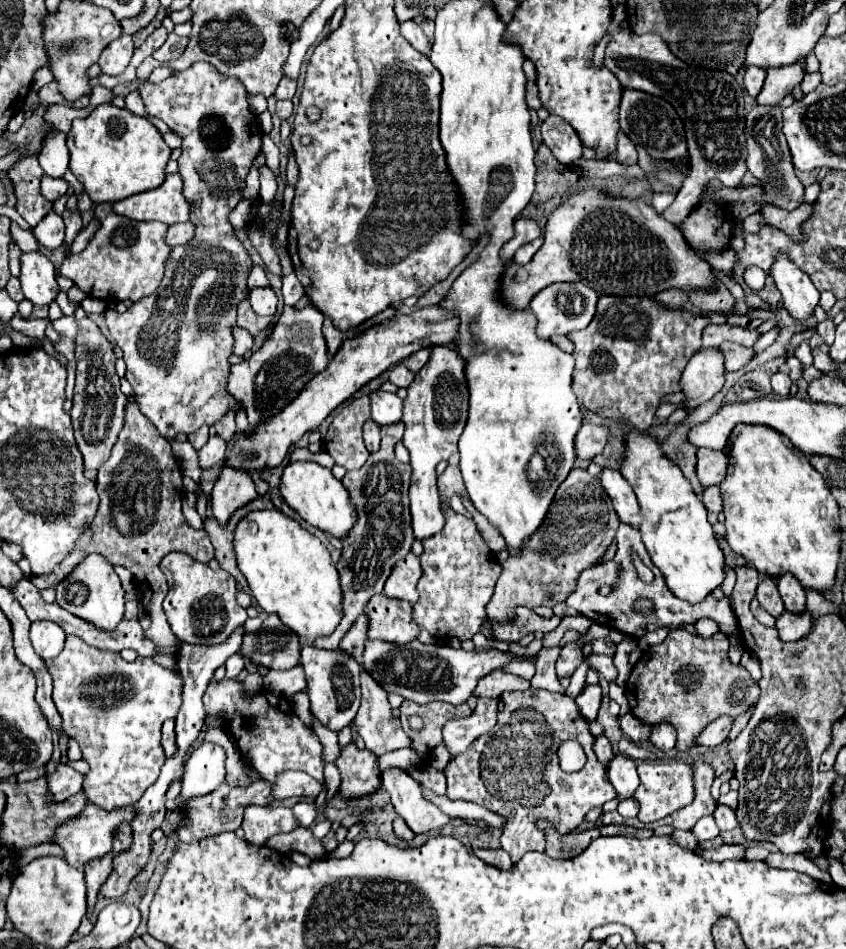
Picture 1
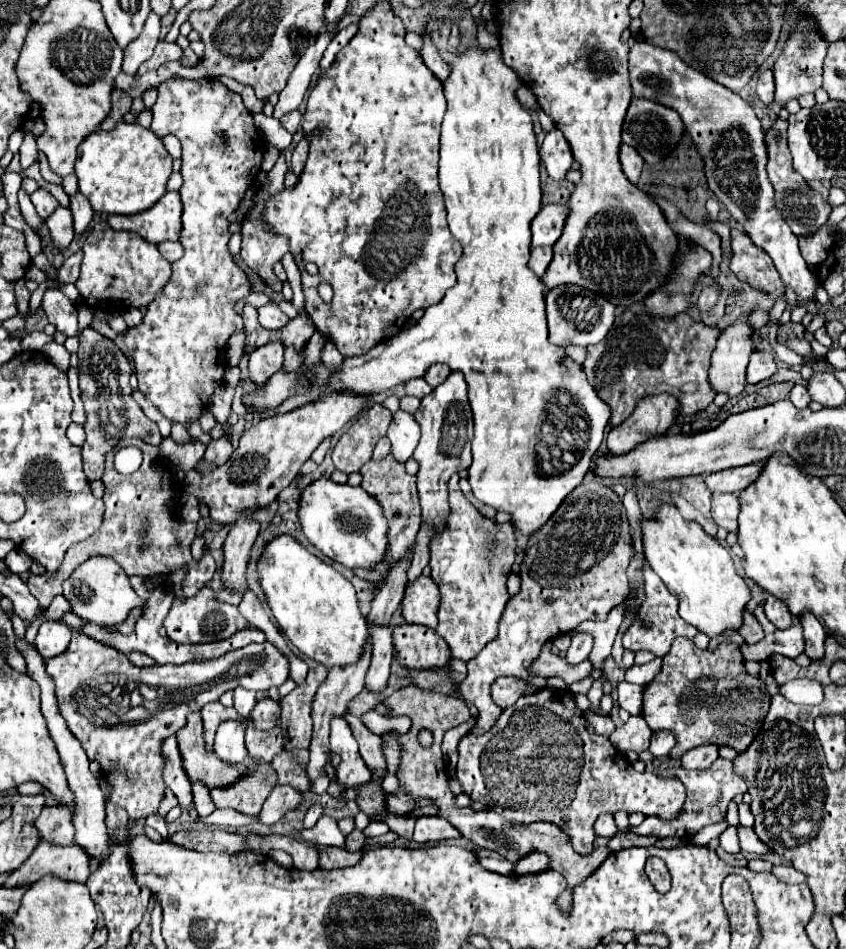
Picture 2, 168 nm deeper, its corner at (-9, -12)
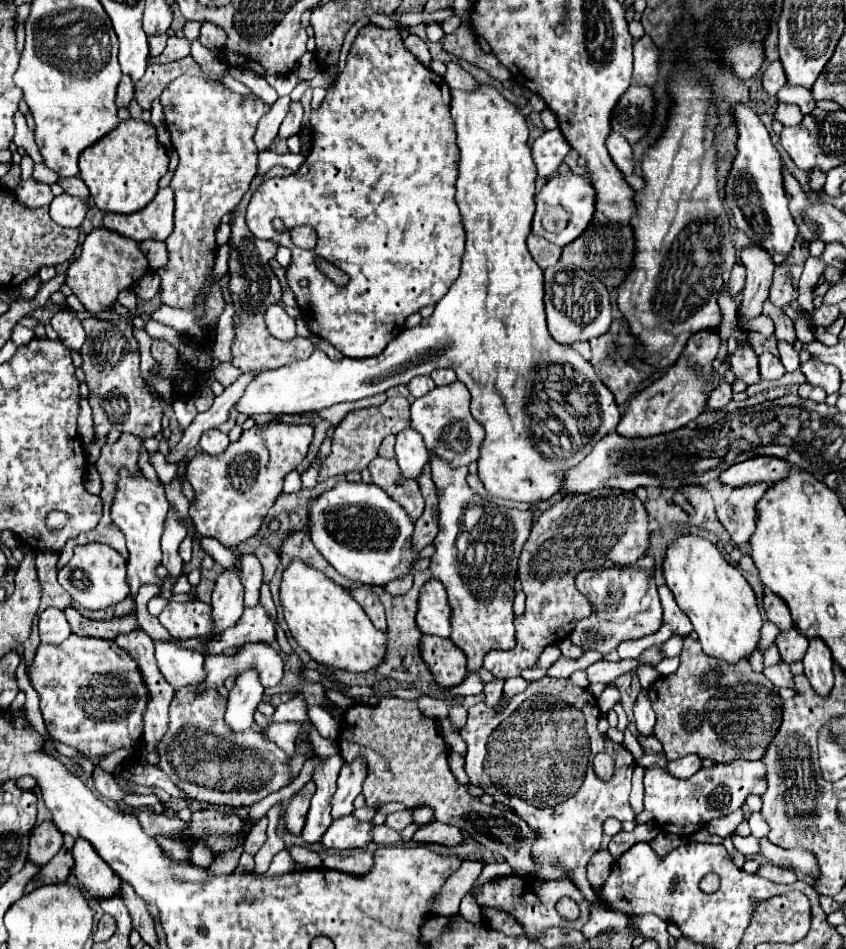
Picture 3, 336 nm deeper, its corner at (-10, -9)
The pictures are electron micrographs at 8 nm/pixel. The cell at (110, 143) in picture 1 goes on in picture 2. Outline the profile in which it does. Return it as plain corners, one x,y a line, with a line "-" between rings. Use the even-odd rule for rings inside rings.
119,121
111,131
95,131
79,145
79,157
75,163
75,175
79,179
79,191
91,201
93,209
99,213
117,213
117,215
133,215
153,207
161,195
165,195
167,181
173,173
171,155
165,151
161,139
151,131
137,123

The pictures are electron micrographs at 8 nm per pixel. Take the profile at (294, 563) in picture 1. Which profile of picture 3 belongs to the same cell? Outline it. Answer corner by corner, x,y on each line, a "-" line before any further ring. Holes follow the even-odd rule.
294,560
284,570
280,600
292,638
318,664
348,672
368,672
384,662
388,652
386,634
374,628
366,612
356,604
346,588
328,580
320,570

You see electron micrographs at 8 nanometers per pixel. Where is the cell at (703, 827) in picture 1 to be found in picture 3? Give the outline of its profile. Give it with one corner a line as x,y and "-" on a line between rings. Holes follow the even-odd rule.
732,836
732,842
734,846
748,858
748,856
756,856
760,854
758,850
758,840
754,836
748,836
748,838
742,838
742,836

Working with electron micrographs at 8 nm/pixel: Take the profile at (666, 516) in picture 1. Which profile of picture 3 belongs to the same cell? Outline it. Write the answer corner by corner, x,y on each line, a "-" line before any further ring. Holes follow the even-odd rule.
680,536
666,552
664,578
678,606
690,618
702,650
724,662
748,660
758,650
762,616
756,606
756,596
738,568
732,568
720,550
704,538

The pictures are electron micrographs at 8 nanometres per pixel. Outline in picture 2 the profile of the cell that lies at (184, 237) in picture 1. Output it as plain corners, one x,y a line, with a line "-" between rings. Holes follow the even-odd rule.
165,241
165,243
159,245
159,251
161,251
161,255
163,255
169,263
177,261
177,259
185,253
185,251
183,251
183,245
179,245
179,241

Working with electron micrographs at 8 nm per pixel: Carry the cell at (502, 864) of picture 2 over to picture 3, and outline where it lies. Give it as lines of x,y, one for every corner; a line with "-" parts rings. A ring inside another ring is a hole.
464,860
460,870
454,872
446,880
446,886
442,886
442,890
434,896
434,902
430,904
430,914
436,914
436,916
448,916
448,914
452,916
452,914
456,914
456,910
460,906
460,900
472,888
472,884
478,878
482,866
484,866
482,862

